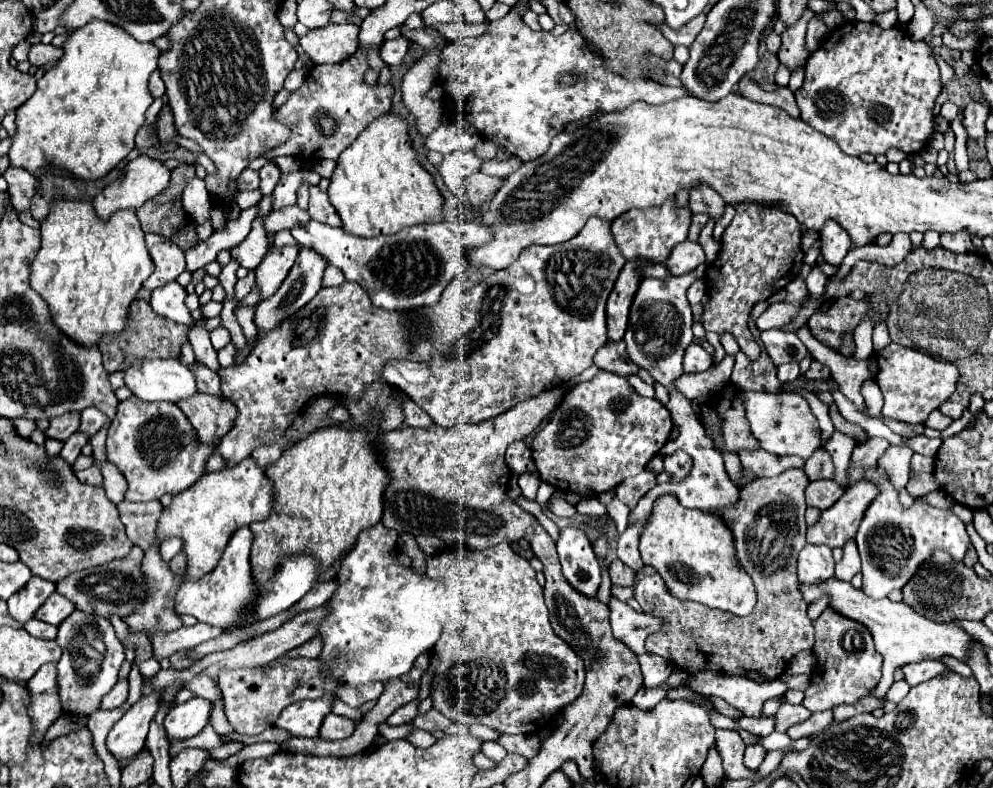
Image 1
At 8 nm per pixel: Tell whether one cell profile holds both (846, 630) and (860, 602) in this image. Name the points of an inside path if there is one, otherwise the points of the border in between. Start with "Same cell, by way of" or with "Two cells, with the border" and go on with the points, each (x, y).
Two cells, with the border (828, 607), (831, 607), (836, 613), (866, 626), (873, 637), (875, 650), (880, 654), (880, 657), (883, 657), (881, 681), (868, 695)

